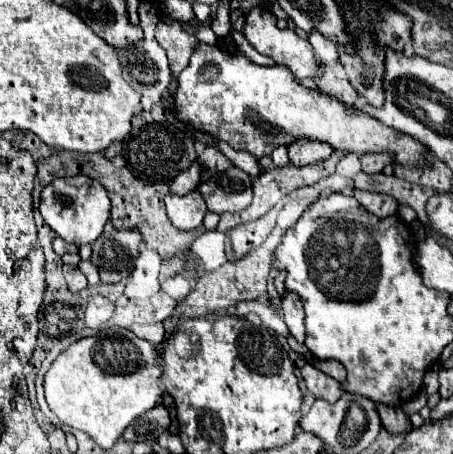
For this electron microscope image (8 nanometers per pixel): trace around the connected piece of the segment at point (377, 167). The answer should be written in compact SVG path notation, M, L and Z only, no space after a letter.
M364 153L360 155L360 161L362 161L362 171L374 175L374 173L382 173L386 165L394 163L394 157L388 153Z

